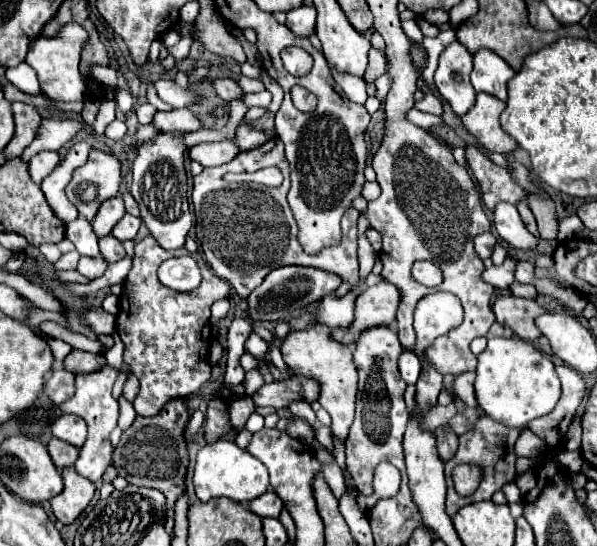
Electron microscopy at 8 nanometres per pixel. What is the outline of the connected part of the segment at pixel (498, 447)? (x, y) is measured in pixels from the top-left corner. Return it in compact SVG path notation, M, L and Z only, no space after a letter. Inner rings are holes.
M482 415L478 421L476 421L476 429L472 433L464 433L460 435L460 443L458 443L458 451L456 455L445 463L444 473L446 483L448 483L448 499L446 499L446 513L450 513L450 517L454 517L454 513L468 505L468 503L474 503L474 501L484 501L484 499L490 499L494 491L498 491L504 483L508 481L514 481L516 475L512 475L512 467L514 467L514 461L516 461L516 455L514 455L514 443L518 439L518 429L510 429L510 427L504 427L496 421L492 421L488 415ZM460 463L472 463L472 465L478 465L482 469L482 481L478 485L478 489L468 495L468 497L462 497L456 493L454 489L454 483L452 483L452 469Z

